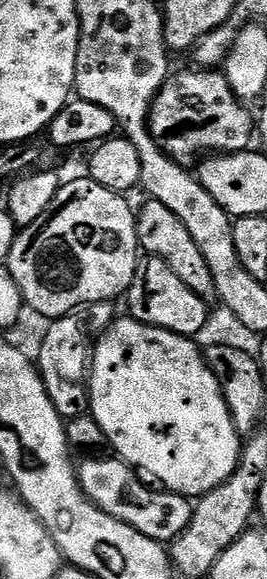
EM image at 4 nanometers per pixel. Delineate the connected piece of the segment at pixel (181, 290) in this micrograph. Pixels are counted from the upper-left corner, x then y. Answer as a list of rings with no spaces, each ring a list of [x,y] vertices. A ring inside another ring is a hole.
[[[149,255],[141,258],[134,273],[134,281],[130,285],[126,296],[128,302],[127,314],[137,319],[139,323],[145,323],[158,329],[166,329],[170,333],[178,333],[189,337],[196,337],[196,334],[208,323],[209,304],[166,261]]]

